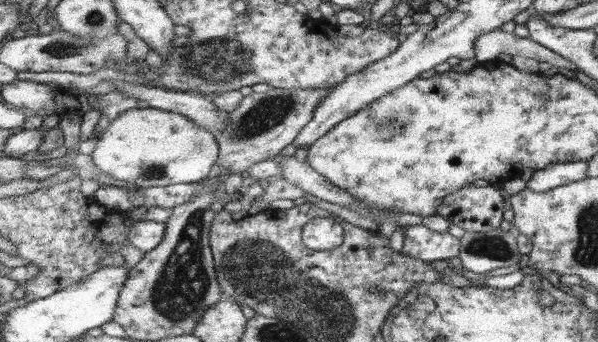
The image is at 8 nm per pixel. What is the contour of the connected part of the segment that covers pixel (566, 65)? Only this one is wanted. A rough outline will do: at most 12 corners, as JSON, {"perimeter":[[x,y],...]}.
{"perimeter":[[501,29],[478,38],[479,64],[499,54],[533,58],[577,71],[575,62],[530,37]]}

